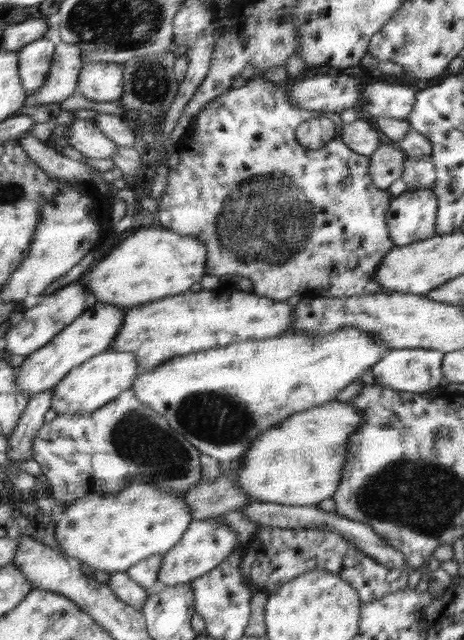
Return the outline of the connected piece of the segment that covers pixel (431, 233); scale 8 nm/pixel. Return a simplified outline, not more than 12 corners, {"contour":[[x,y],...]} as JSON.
{"contour":[[416,189],[390,200],[389,238],[406,247],[437,236],[438,199]]}

